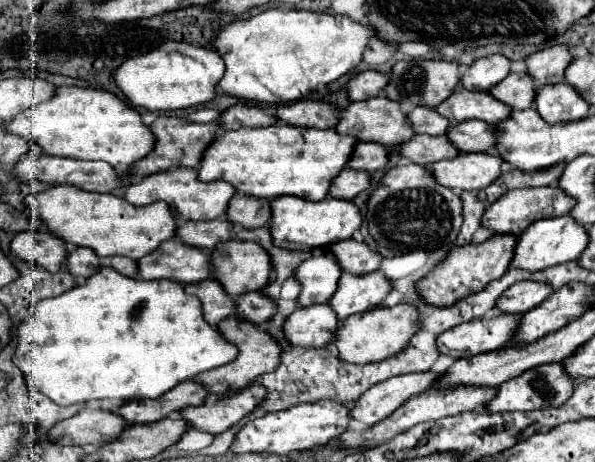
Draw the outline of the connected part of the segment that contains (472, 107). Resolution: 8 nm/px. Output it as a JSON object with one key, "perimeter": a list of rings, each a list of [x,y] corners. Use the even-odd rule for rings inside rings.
{"perimeter":[[[455,90],[445,102],[437,106],[437,112],[445,118],[455,118],[457,122],[465,120],[483,120],[497,124],[503,118],[511,116],[511,106],[503,106],[497,98],[491,98],[489,92],[479,90]]]}

